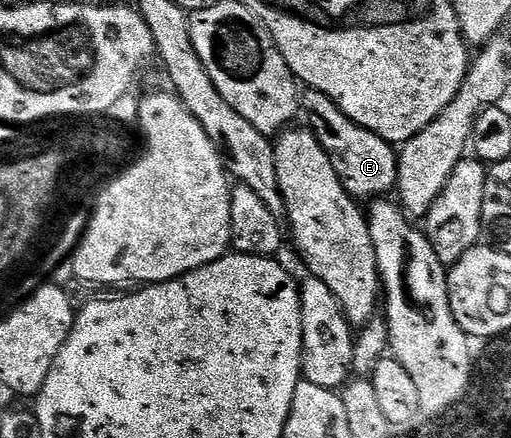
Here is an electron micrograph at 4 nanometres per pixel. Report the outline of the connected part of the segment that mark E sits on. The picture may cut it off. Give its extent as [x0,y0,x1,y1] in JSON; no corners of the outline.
[299,89,398,201]

